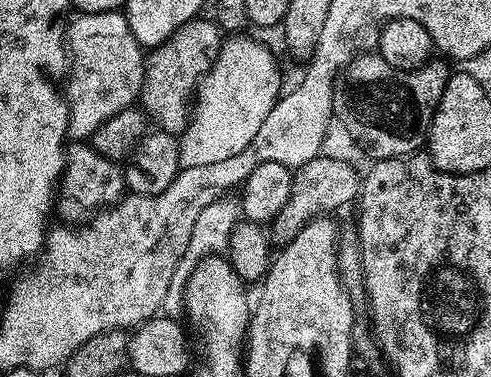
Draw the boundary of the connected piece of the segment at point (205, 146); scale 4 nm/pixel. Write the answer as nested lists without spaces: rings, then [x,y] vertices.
[[[237,33],[222,42],[217,62],[198,88],[189,128],[179,139],[181,161],[186,167],[227,161],[235,157],[235,153],[252,147],[259,125],[267,121],[267,113],[271,113],[282,94],[281,71],[277,68],[276,57],[259,40],[247,36]]]

